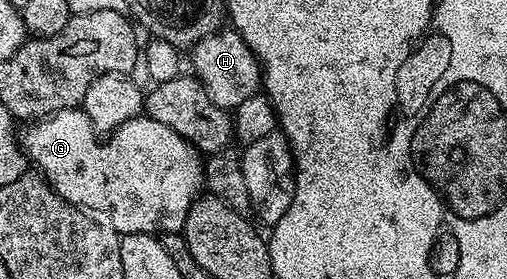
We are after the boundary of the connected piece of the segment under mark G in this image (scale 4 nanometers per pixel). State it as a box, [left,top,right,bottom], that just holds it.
[21,107,204,235]

